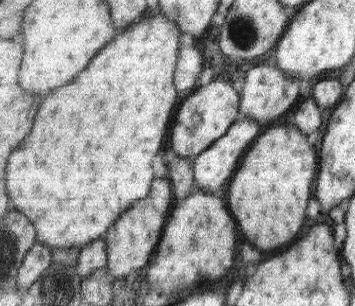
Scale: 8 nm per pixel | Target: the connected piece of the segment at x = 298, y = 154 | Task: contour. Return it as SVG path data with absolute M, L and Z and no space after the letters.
M296 124L275 127L258 137L242 165L230 185L231 199L227 200L230 209L249 241L257 247L265 251L286 248L301 235L307 223L307 209L315 195L313 187L321 167L317 149L309 143L309 134Z

